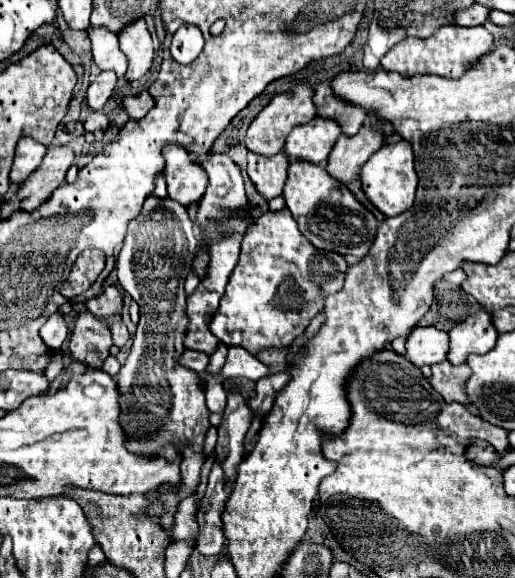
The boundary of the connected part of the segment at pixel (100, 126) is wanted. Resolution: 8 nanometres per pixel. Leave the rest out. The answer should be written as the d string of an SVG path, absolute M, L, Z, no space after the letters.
M94 112L94 114L90 114L90 116L84 120L84 130L86 130L86 132L94 132L94 130L106 132L106 130L108 130L108 118L106 118L102 112Z

